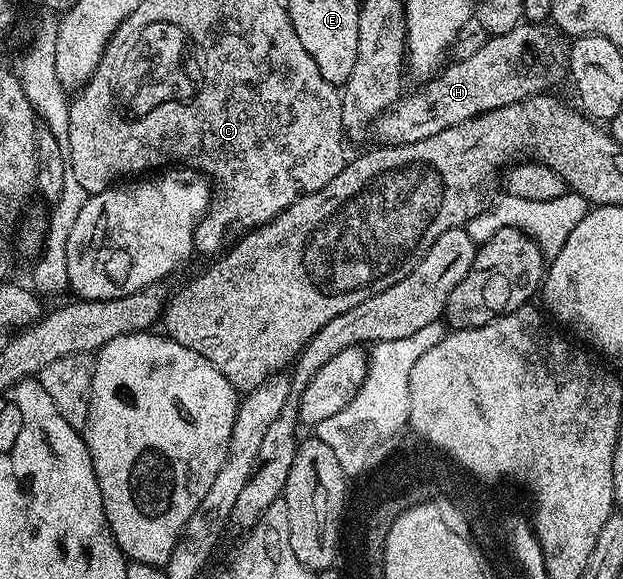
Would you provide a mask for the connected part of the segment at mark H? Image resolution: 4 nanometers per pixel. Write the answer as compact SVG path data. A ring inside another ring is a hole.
M521 23L502 35L489 36L487 40L469 57L453 65L445 64L435 77L419 86L417 93L405 92L395 104L388 106L374 122L376 137L380 140L377 142L390 145L418 143L418 139L430 139L430 135L466 123L471 117L481 117L498 107L525 101L527 97L545 92L552 81L551 73L558 74L562 67L562 37L551 24Z

